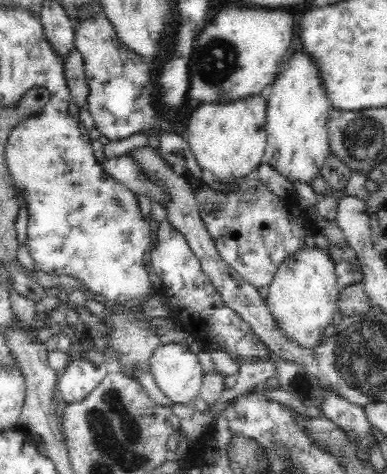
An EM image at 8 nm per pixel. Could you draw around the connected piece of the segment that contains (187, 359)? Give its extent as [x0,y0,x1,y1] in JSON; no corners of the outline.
[150,342,206,405]

